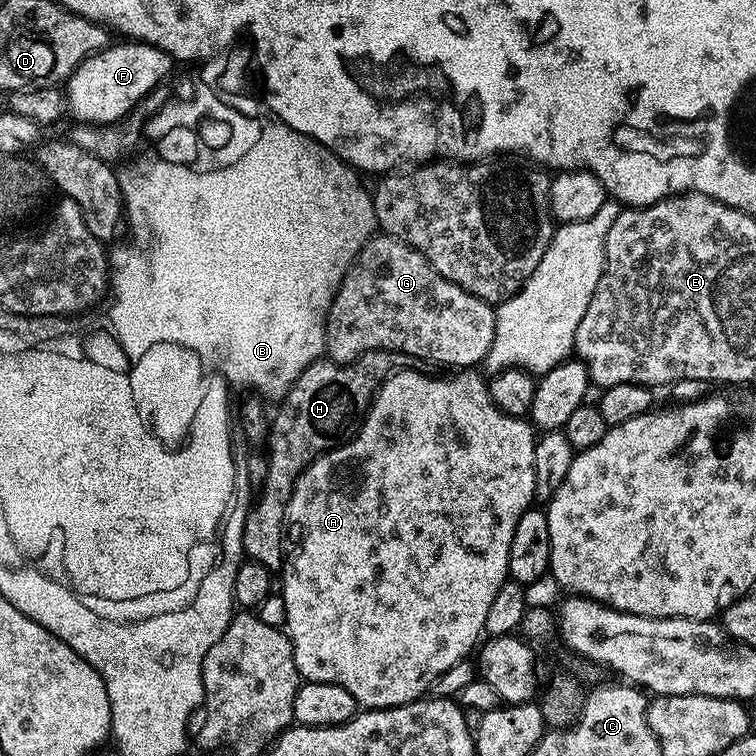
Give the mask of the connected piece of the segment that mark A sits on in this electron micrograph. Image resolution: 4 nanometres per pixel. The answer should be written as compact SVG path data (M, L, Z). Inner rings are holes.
M397 370L380 385L360 431L347 444L315 460L297 478L288 503L286 540L296 549L293 552L291 549L282 568L282 595L286 602L286 635L292 642L296 671L305 681L330 682L350 690L357 705L364 710L397 708L421 699L443 672L465 659L468 651L481 643L486 613L498 590L502 590L509 579L508 559L518 518L534 504L534 450L538 436L533 425L527 419L511 416L494 406L485 377L479 371L460 370L449 380L408 371L412 370Z

